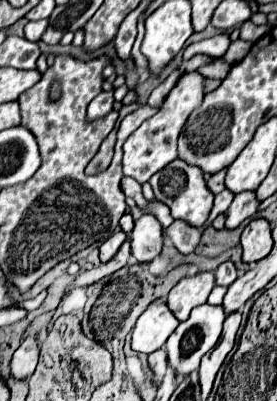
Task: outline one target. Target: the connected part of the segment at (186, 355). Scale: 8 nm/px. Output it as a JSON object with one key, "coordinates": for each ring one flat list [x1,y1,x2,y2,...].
{"coordinates":[[199,305,191,311,191,317,183,323,179,323,179,327,173,331,173,335,169,337,169,341,165,343,165,351,169,355,169,367,175,371,177,381,181,381,183,377,187,377,189,373,199,369,201,357,215,347,219,335,221,335,221,327,223,327,225,315,221,307,213,307,213,305]]}

